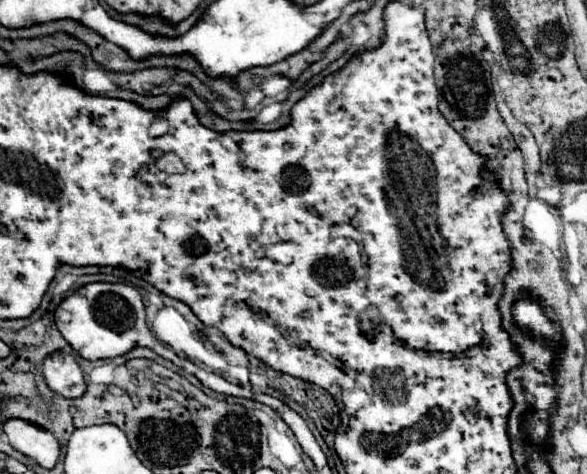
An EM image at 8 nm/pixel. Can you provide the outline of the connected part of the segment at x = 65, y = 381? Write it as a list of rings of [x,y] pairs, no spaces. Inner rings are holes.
[[[55,351],[45,357],[43,377],[55,393],[71,399],[81,397],[87,387],[83,379],[83,371],[77,365],[77,361],[63,351]]]

